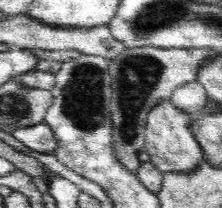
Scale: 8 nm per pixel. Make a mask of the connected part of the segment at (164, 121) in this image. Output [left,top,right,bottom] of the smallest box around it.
[144,100,205,173]

